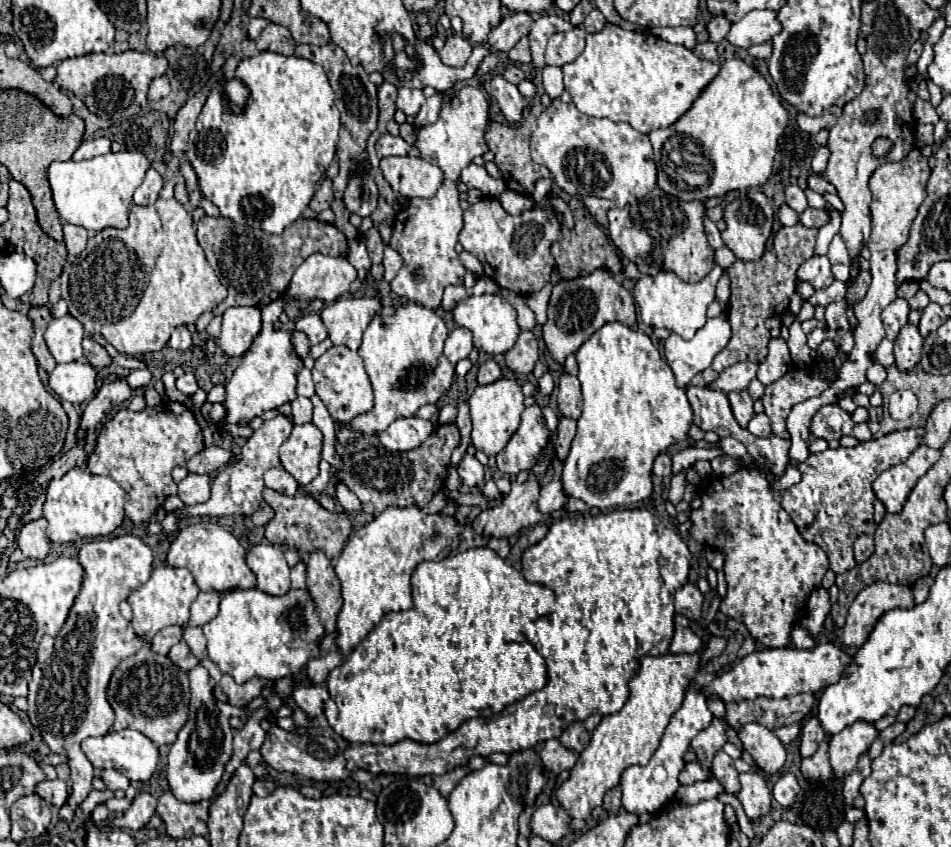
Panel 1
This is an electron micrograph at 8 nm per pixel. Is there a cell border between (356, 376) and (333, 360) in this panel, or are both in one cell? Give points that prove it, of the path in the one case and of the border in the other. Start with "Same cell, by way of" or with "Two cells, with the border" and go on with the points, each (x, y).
Same cell, by way of (351, 369)

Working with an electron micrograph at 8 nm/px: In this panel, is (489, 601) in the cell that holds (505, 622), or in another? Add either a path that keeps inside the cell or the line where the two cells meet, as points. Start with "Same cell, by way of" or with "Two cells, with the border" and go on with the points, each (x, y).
Same cell, by way of (492, 614)

